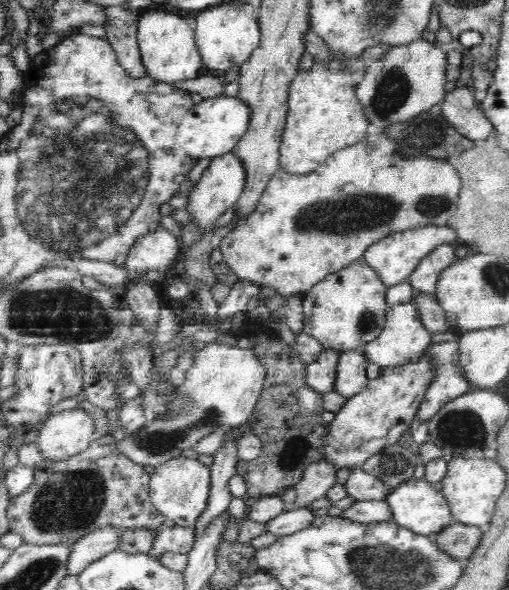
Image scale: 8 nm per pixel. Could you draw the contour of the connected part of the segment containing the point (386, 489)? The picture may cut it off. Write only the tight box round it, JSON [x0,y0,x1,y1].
[344,468,395,501]

